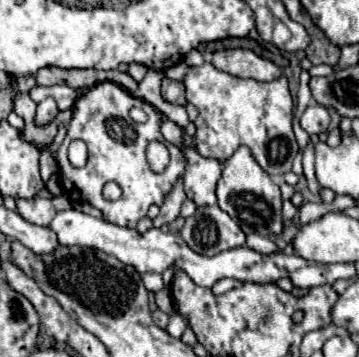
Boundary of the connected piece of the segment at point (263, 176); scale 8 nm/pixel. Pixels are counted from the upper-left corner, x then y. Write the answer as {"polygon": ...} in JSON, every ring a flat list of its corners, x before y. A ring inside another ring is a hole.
{"polygon":[[241,145,227,161,217,185,217,205,231,215,231,219,243,229,243,233,259,231,259,235,279,235,283,233,283,199,279,187,271,181,271,177,261,169,261,165,251,155,251,149]]}

